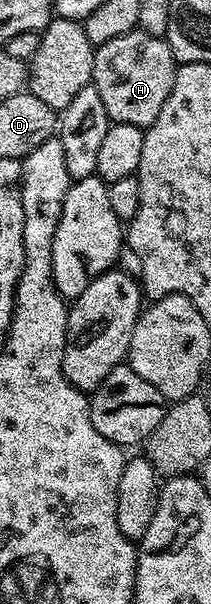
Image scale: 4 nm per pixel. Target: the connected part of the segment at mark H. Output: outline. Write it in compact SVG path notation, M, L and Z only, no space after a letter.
M136 27L96 48L91 80L97 87L97 95L101 95L101 103L105 103L110 121L146 130L157 115L161 115L161 107L165 107L165 99L169 99L169 91L173 91L176 68L177 62L167 40Z

